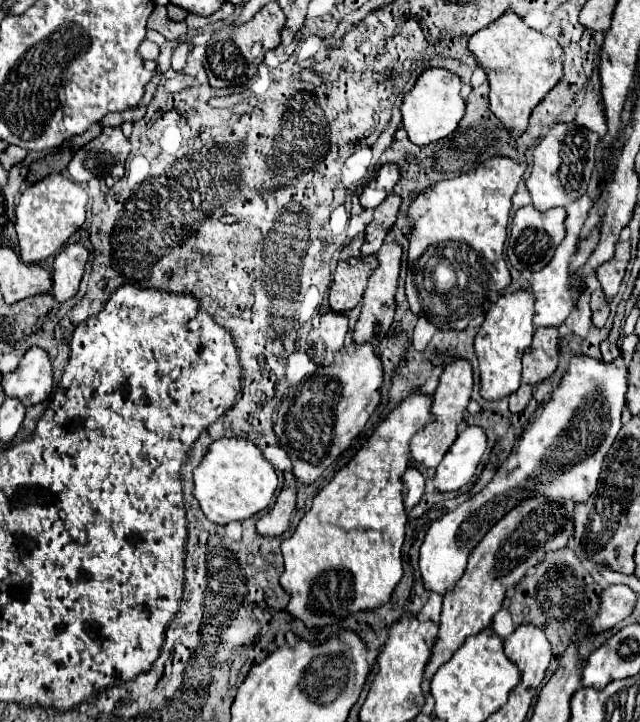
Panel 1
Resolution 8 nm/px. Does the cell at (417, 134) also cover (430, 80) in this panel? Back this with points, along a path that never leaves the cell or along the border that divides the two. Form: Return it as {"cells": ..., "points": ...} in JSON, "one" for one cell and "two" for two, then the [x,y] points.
{"cells":"one","points":[[431,107]]}

